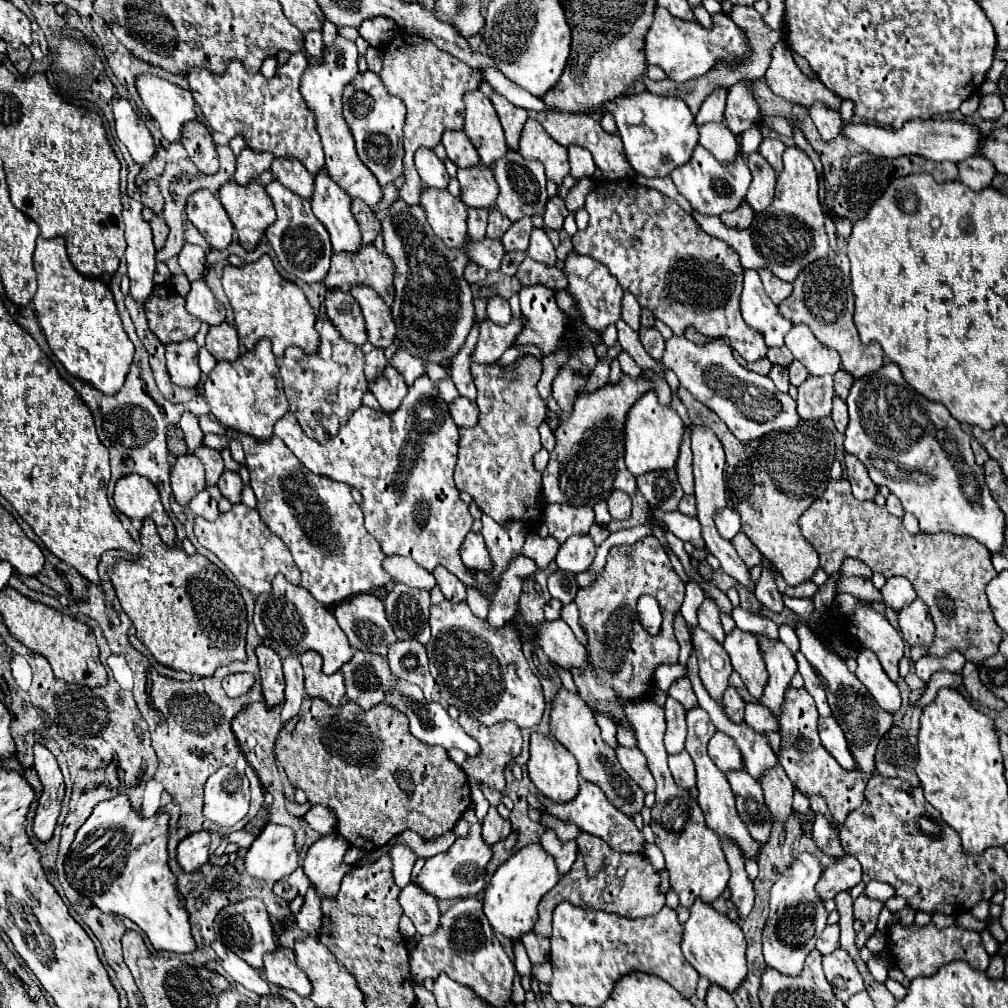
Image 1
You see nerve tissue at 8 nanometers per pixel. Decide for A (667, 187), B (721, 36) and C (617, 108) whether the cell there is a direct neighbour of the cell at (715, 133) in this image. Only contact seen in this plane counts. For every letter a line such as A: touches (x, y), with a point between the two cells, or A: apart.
A: apart
B: apart
C: touches (698, 135)

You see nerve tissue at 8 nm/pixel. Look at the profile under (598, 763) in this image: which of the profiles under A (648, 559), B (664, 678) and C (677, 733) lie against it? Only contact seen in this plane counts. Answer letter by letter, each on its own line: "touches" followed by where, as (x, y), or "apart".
A: touches (585, 702)
B: apart
C: apart

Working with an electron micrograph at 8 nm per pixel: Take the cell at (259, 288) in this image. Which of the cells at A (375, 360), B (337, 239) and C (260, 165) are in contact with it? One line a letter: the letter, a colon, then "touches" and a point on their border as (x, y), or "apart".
A: apart
B: apart
C: apart

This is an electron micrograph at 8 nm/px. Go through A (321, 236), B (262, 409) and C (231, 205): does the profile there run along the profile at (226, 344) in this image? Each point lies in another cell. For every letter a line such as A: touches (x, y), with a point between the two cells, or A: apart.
A: apart
B: touches (231, 360)
C: apart

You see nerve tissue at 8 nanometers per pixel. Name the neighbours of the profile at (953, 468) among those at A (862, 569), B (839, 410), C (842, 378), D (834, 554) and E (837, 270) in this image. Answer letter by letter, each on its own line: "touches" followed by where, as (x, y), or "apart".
A: apart
B: touches (847, 414)
C: touches (849, 389)
D: touches (960, 535)
E: touches (873, 371)

